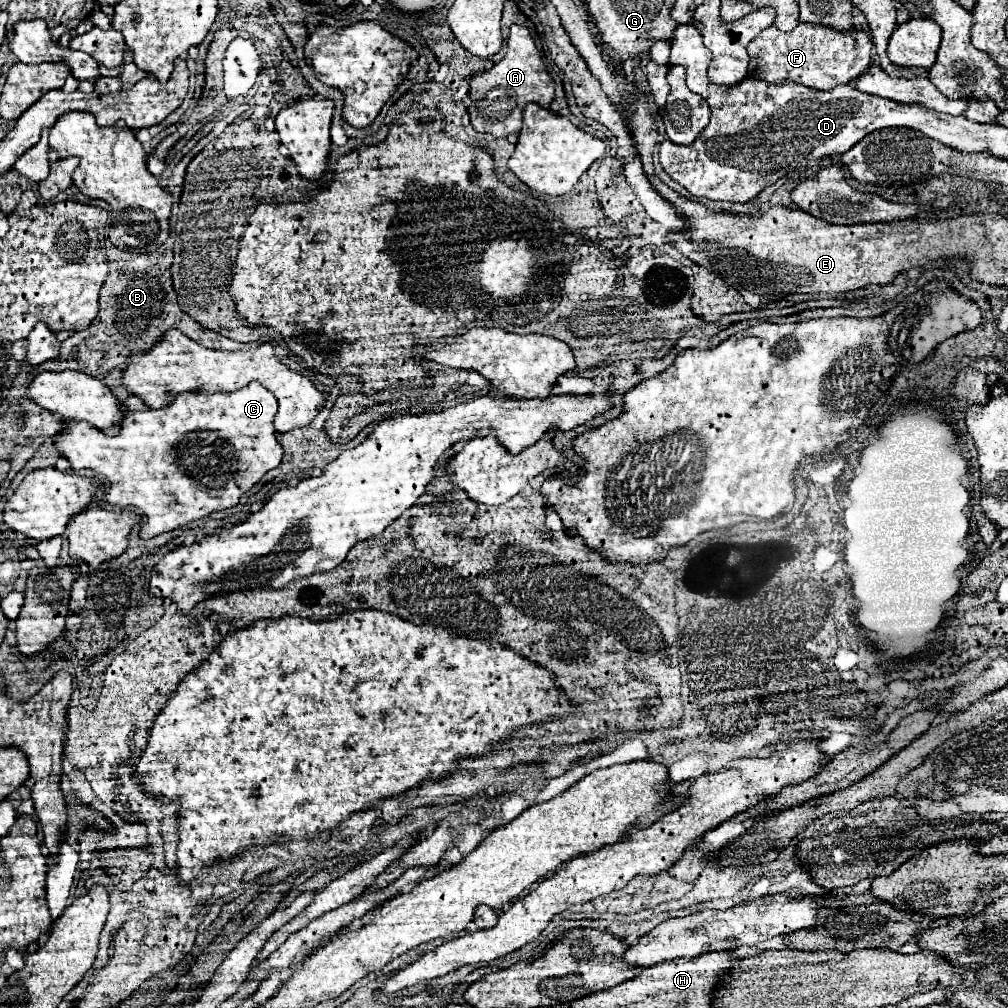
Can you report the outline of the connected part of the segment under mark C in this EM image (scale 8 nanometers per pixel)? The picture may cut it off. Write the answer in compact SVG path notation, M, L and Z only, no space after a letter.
M250 382L236 392L184 392L166 408L128 412L116 436L106 436L86 422L66 422L64 434L54 436L54 444L62 456L70 460L74 470L88 468L102 476L106 502L118 508L138 508L144 514L140 538L150 540L158 534L210 516L212 512L236 506L240 496L258 484L268 470L280 466L284 452L274 428L276 408L278 402L274 396L258 382Z

